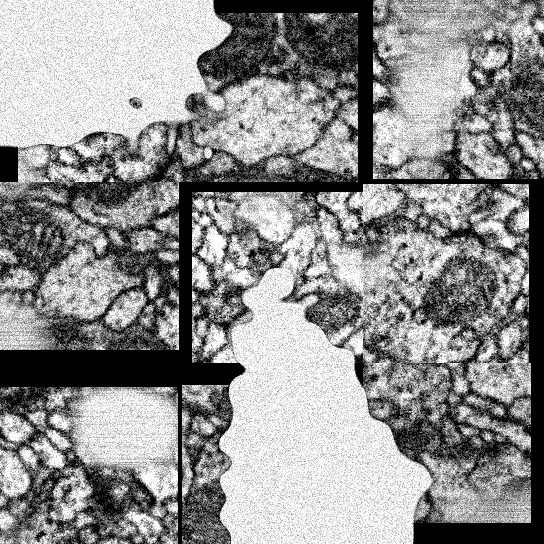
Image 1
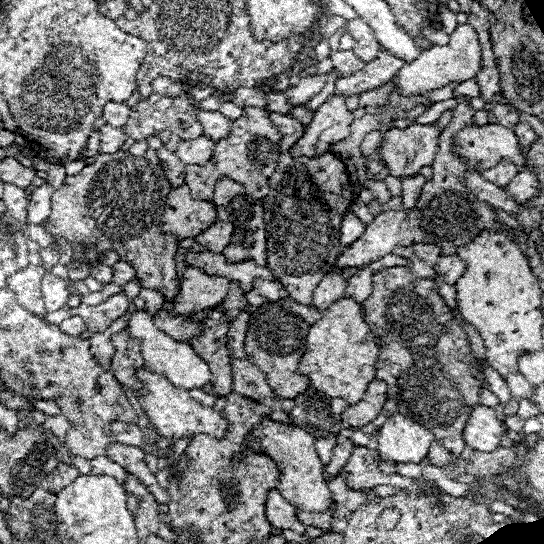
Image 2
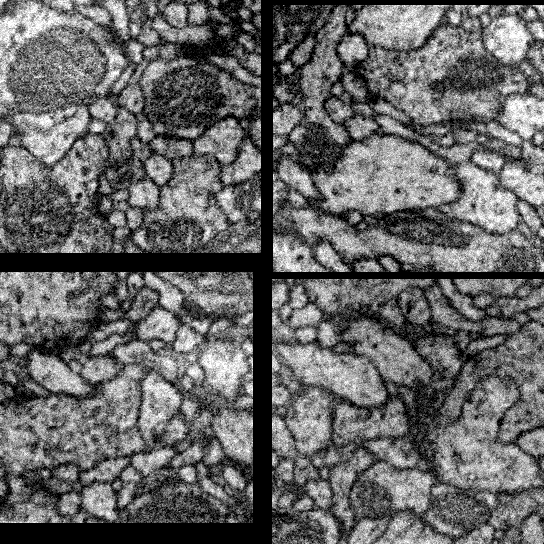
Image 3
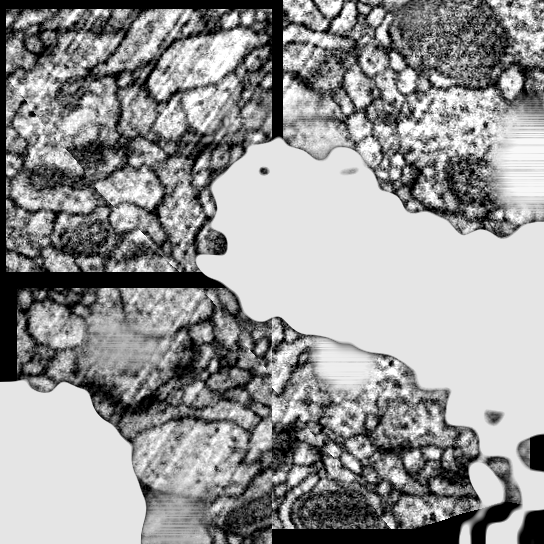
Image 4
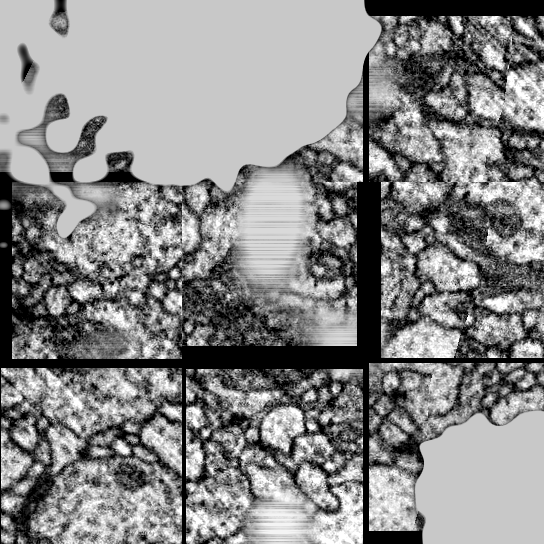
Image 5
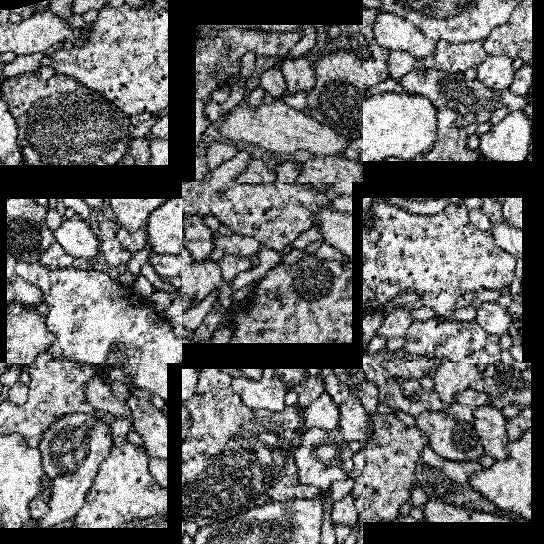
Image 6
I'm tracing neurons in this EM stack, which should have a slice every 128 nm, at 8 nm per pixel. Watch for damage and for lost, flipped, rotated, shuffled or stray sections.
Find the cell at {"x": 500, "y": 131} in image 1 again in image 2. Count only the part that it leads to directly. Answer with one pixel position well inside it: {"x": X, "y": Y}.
{"x": 502, "y": 173}

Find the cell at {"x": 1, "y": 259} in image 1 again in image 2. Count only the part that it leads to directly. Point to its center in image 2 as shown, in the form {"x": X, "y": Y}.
{"x": 272, "y": 289}

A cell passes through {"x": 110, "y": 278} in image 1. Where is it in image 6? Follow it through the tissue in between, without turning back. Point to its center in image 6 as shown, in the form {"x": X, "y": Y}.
{"x": 390, "y": 125}

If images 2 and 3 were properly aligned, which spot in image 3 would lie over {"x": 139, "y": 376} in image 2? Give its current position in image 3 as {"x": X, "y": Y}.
{"x": 371, "y": 351}

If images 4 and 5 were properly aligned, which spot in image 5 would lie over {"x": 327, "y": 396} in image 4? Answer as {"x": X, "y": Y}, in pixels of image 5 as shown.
{"x": 212, "y": 509}

